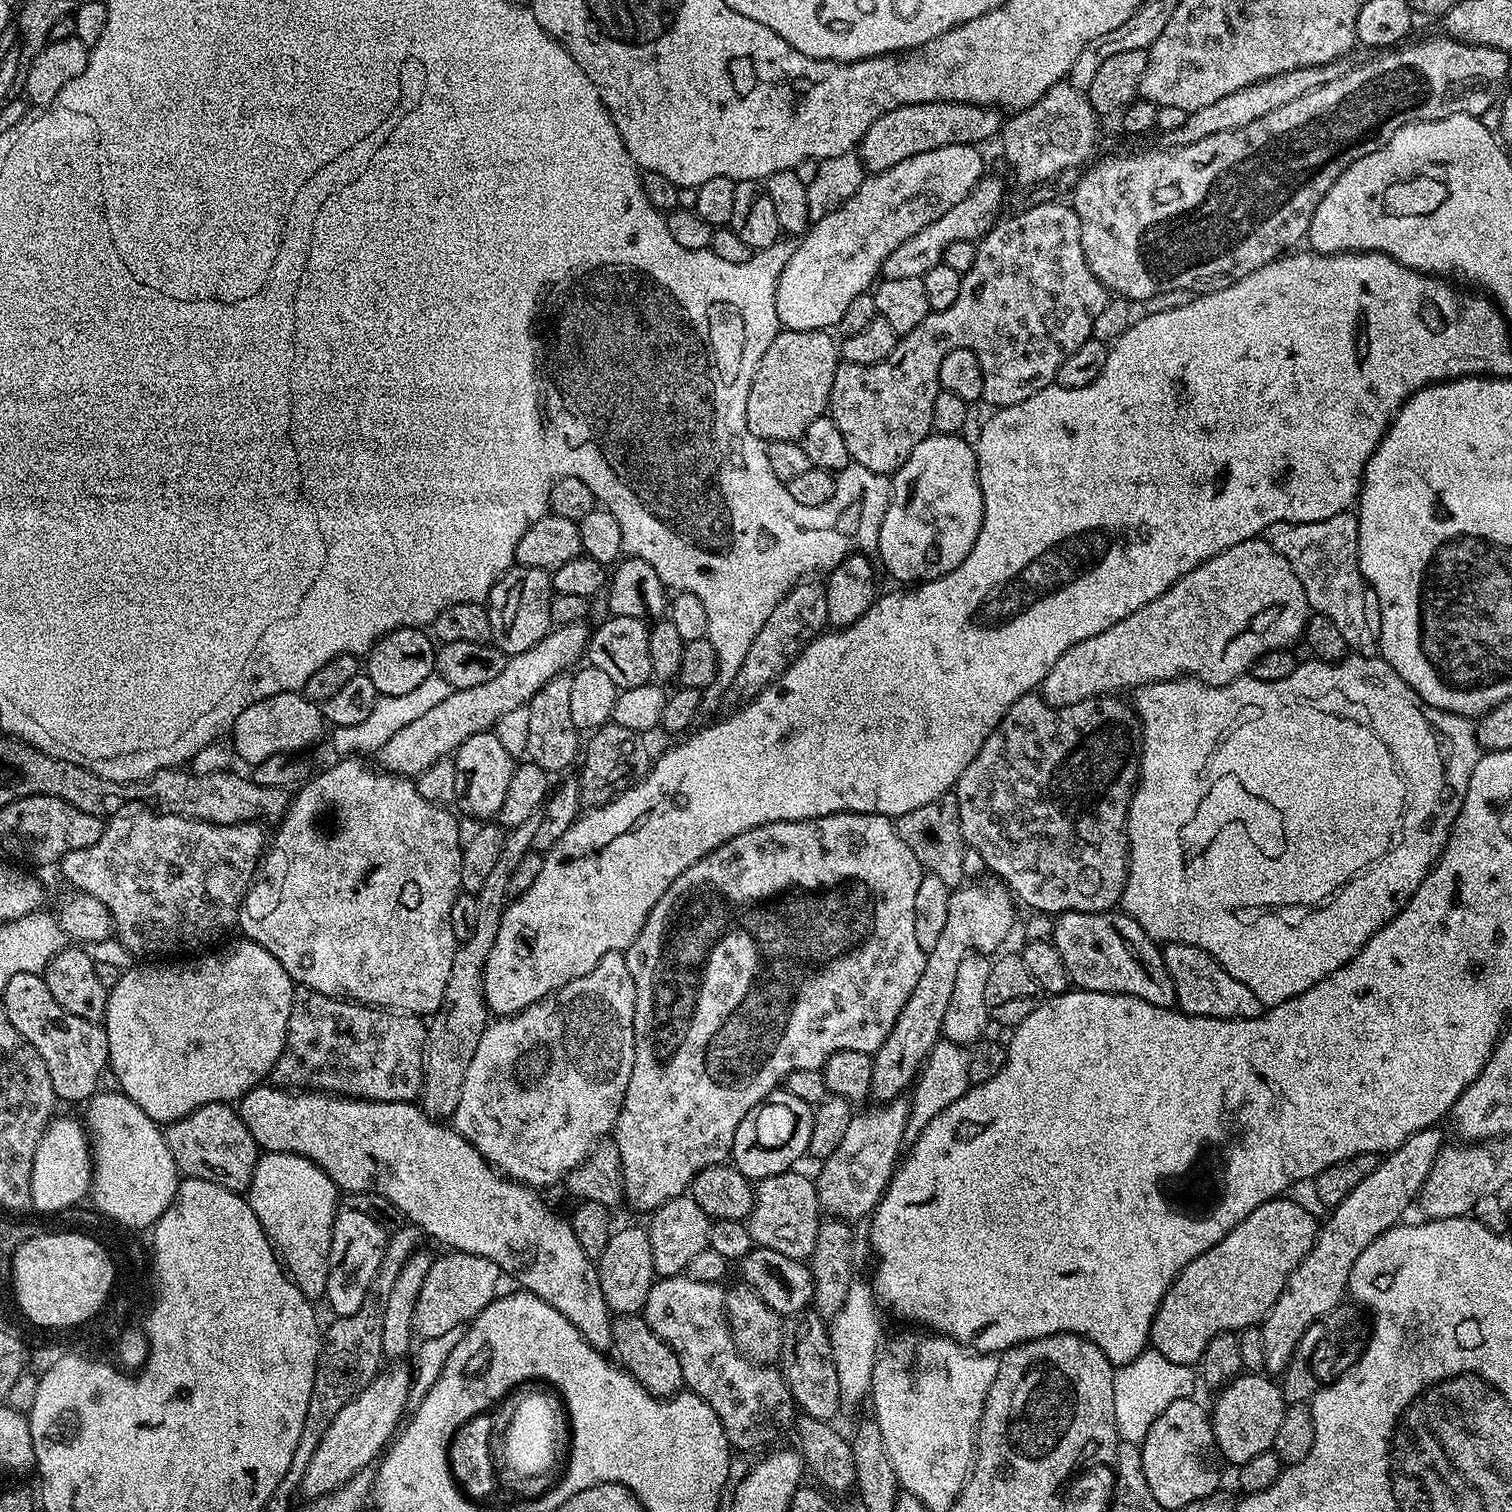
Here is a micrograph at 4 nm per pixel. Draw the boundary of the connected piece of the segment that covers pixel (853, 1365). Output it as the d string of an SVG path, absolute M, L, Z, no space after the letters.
M860 1278L853 1279L848 1288L846 1300L842 1302L840 1313L830 1322L828 1337L832 1343L834 1370L838 1370L838 1386L840 1398L845 1405L856 1404L872 1391L872 1375L876 1365L876 1357L880 1355L880 1316L878 1301L871 1283L863 1284Z

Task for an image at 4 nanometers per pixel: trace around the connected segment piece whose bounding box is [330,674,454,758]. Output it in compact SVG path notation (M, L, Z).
M433 674L430 678L424 679L424 681L416 687L415 690L410 690L406 694L394 694L393 696L381 696L376 701L374 711L363 720L358 726L342 726L341 728L332 728L330 736L332 734L332 748L337 753L335 754L340 758L352 758L357 754L364 754L360 752L372 752L372 754L379 753L382 746L386 746L386 742L390 742L390 738L394 738L394 734L398 734L400 730L405 729L406 726L410 726L410 722L417 721L418 718L422 718L422 714L426 714L434 706L438 706L441 702L446 702L446 698L452 693L453 688L446 682L446 678Z

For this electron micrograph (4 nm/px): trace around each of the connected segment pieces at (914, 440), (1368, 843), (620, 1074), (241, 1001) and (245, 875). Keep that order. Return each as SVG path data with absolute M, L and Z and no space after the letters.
M1036 202L1033 203L1033 208L1028 208L1025 212L1018 213L1017 216L1008 216L1001 224L1000 221L993 223L989 232L981 236L976 244L974 266L970 266L970 270L963 273L962 290L958 290L958 298L954 301L954 306L950 306L950 310L929 311L928 316L922 318L922 322L918 322L918 326L914 326L914 330L903 333L902 338L897 339L890 358L870 366L858 366L857 364L841 362L836 367L834 386L830 390L830 398L828 399L827 415L831 416L834 426L838 426L839 432L842 433L851 463L861 464L866 466L866 470L874 470L886 477L899 473L900 467L908 461L910 454L914 454L916 447L919 444L923 444L924 439L933 431L934 398L942 391L940 379L938 378L938 366L942 366L942 358L946 358L946 354L950 354L950 350L988 344L988 356L986 352L987 383L990 385L991 391L993 388L994 391L1000 392L1005 388L1009 396L1007 399L1015 402L1019 399L1030 398L1038 390L1049 387L1056 379L1058 366L1062 366L1062 362L1066 362L1066 358L1070 358L1070 354L1074 354L1074 350L1078 350L1078 346L1082 346L1082 342L1092 339L1094 318L1098 318L1098 313L1102 310L1102 306L1108 304L1110 293L1107 288L1102 286L1102 282L1098 282L1098 278L1094 278L1094 274L1082 254L1082 236L1080 234L1078 214L1072 209L1071 203L1056 203Z
M1349 654L1336 664L1315 658L1305 664L1297 663L1294 674L1290 674L1290 678L1282 678L1282 682L1262 682L1248 674L1239 680L1231 680L1228 684L1209 686L1195 678L1181 678L1141 684L1135 689L1134 695L1136 717L1140 719L1140 726L1144 729L1144 746L1140 749L1140 778L1136 781L1136 790L1132 793L1132 801L1128 807L1128 877L1124 893L1120 895L1119 907L1127 916L1134 918L1134 922L1138 922L1138 926L1142 926L1142 930L1154 941L1164 944L1189 944L1206 950L1220 963L1222 970L1230 974L1230 978L1238 978L1242 986L1250 986L1250 990L1254 990L1254 994L1258 994L1258 998L1266 1006L1295 1000L1297 996L1322 982L1322 978L1326 978L1331 972L1337 972L1343 964L1351 962L1363 950L1376 931L1389 924L1403 910L1404 903L1411 898L1414 890L1418 890L1428 869L1436 863L1436 859L1448 844L1452 824L1458 818L1464 801L1464 791L1470 782L1470 774L1482 755L1473 721L1469 717L1438 710L1424 703L1422 698L1418 698L1418 694L1414 694L1414 690L1410 690L1410 686L1406 686L1406 682L1402 682L1402 678L1398 678L1396 671L1376 654Z
M608 952L598 962L598 966L590 970L590 974L582 974L582 978L574 978L566 982L566 986L562 986L514 1016L493 1019L484 1028L482 1039L478 1041L478 1050L474 1050L474 1058L470 1058L466 1078L462 1082L462 1098L458 1098L458 1106L450 1117L451 1127L455 1128L461 1136L465 1136L484 1155L485 1160L508 1179L537 1190L544 1190L547 1184L556 1184L559 1180L561 1183L568 1173L573 1172L581 1162L588 1159L592 1149L615 1129L616 1119L624 1106L626 1086L630 1086L630 1074L634 1074L635 1001L634 978L630 978L630 966L626 966L624 952Z
M240 938L233 948L228 948L225 952L212 952L209 951L207 954L200 954L197 960L184 960L188 958L180 958L177 964L152 964L156 962L140 962L144 964L137 963L135 966L128 968L125 971L121 971L120 977L118 978L115 985L110 988L108 993L108 1009L104 1015L102 1021L102 1027L105 1034L108 1036L108 1068L116 1075L116 1080L118 1083L119 1091L123 1092L125 1095L129 1096L135 1103L138 1104L149 1115L149 1118L155 1120L160 1126L167 1126L172 1123L173 1120L181 1120L186 1114L190 1114L194 1110L198 1110L202 1106L207 1104L227 1104L229 1102L239 1101L241 1096L245 1096L252 1088L263 1085L265 1081L269 1079L270 1073L273 1068L276 1067L278 1058L282 1054L284 1049L284 1043L286 1042L286 1034L288 1033L288 1019L290 1018L290 1010L292 1009L292 994L294 991L294 980L286 974L286 970L278 962L278 958L274 958L274 954L270 954L270 950L263 948L261 944L255 944L253 940L247 938Z
M147 810L148 812L124 812L121 811L119 814L121 816L116 816L111 821L110 819L104 825L104 833L102 834L102 838L98 838L98 842L94 842L94 846L86 846L86 850L74 850L70 854L66 854L64 859L59 861L58 869L60 868L60 872L65 876L66 879L69 880L73 885L71 886L77 892L85 892L86 894L90 894L94 898L98 898L98 902L102 902L107 908L110 910L110 914L112 915L112 927L114 929L115 939L119 940L119 942L133 954L139 954L141 952L141 957L144 958L152 958L155 952L180 952L176 954L184 954L187 948L196 948L200 947L200 950L207 949L209 946L207 944L212 944L215 942L219 936L224 936L227 934L231 928L235 929L237 927L238 921L240 919L240 906L244 902L244 896L248 892L249 886L252 884L252 881L258 871L258 865L262 859L262 853L266 848L266 836L264 840L264 832L259 823L253 822L251 824L208 824L205 820L187 820L186 818L182 818L181 816L161 816L159 812L155 810Z

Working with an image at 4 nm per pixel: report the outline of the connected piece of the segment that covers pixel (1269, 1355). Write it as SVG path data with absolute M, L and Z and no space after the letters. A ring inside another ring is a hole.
M1433 1126L1410 1134L1402 1146L1387 1153L1380 1165L1366 1174L1366 1178L1362 1178L1346 1198L1342 1198L1337 1208L1327 1213L1328 1221L1319 1225L1314 1246L1290 1274L1282 1294L1259 1325L1262 1350L1266 1350L1264 1367L1269 1373L1283 1373L1302 1334L1306 1334L1316 1317L1326 1315L1345 1299L1348 1279L1354 1262L1358 1262L1358 1254L1362 1254L1374 1238L1401 1223L1403 1216L1400 1215L1407 1210L1411 1200L1413 1203L1419 1197L1422 1186L1428 1181L1430 1166L1434 1166L1434 1158L1438 1158L1446 1143L1446 1137L1440 1130Z

